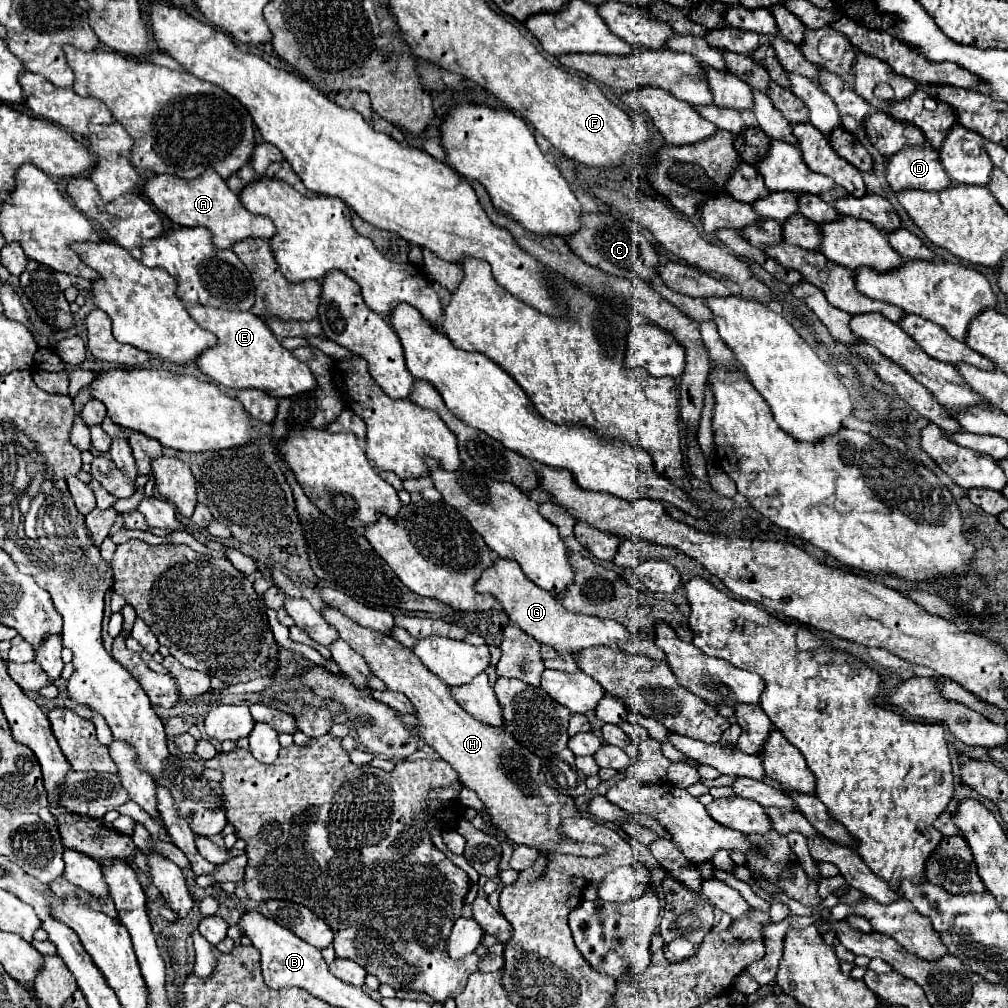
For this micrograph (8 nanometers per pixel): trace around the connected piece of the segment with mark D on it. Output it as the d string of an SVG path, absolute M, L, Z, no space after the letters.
M930 145L904 147L886 159L886 181L896 193L900 189L938 191L950 185L940 165L938 151Z

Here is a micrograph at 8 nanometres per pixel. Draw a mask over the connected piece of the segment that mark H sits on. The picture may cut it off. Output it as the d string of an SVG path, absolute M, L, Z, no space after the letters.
M324 607L320 615L338 629L340 637L364 657L368 667L376 677L380 677L390 691L404 693L418 711L418 721L422 727L418 735L460 775L460 781L478 793L492 823L514 843L528 845L538 851L554 849L556 853L576 855L576 857L600 857L606 853L604 845L596 843L576 843L568 841L560 833L560 825L568 817L578 817L574 799L560 795L546 785L540 773L540 759L514 741L502 727L490 727L472 715L468 715L450 695L450 689L440 677L428 671L420 659L394 641L392 637L370 631L362 625L352 623L340 609Z

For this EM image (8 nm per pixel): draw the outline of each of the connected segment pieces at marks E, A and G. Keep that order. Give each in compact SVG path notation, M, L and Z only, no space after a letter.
M186 305L186 309L200 327L218 337L218 343L196 359L200 373L218 385L228 389L262 389L272 397L292 397L316 387L310 367L298 361L292 351L286 351L268 325L252 311L226 311L206 305Z
M206 169L200 177L196 177L192 181L184 181L184 179L178 179L178 177L168 177L168 175L154 175L144 183L142 193L170 221L174 221L182 227L196 227L196 225L206 227L212 233L212 241L218 249L228 249L236 241L242 241L246 237L270 239L272 233L276 231L274 223L268 217L250 213L240 203L238 195L228 189L226 181L214 169Z
M496 559L488 571L484 571L478 579L478 585L474 587L478 593L490 593L494 599L498 599L506 611L506 615L516 623L524 633L532 635L538 643L550 645L556 651L580 651L586 647L606 645L612 649L618 649L618 641L628 639L628 631L616 623L614 619L598 619L590 615L578 615L568 609L564 609L554 595L534 585L520 569L520 565L512 559Z

